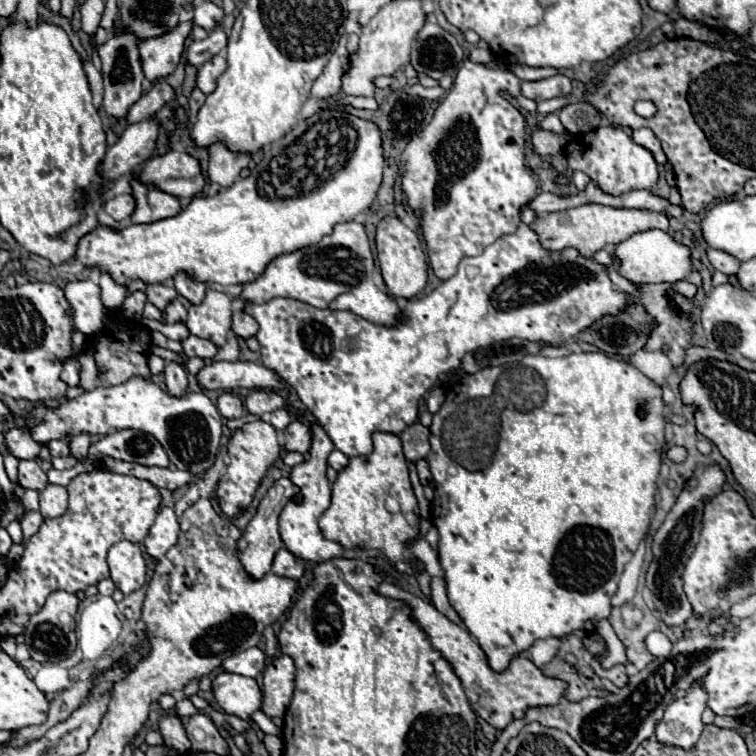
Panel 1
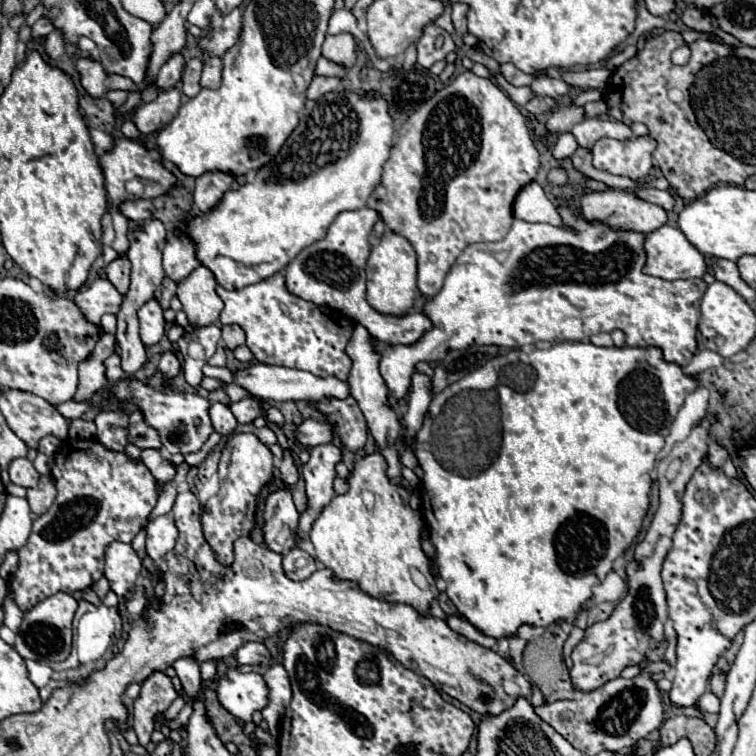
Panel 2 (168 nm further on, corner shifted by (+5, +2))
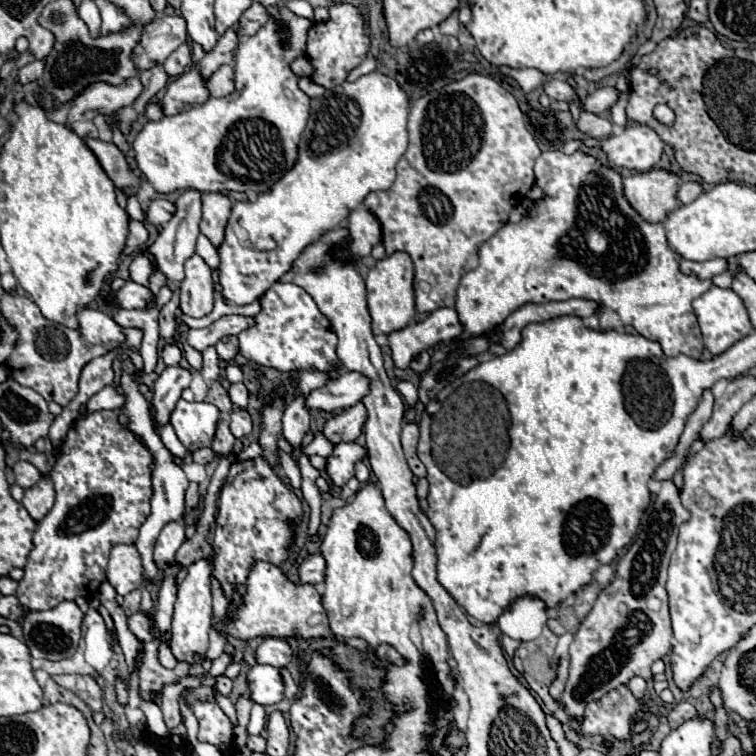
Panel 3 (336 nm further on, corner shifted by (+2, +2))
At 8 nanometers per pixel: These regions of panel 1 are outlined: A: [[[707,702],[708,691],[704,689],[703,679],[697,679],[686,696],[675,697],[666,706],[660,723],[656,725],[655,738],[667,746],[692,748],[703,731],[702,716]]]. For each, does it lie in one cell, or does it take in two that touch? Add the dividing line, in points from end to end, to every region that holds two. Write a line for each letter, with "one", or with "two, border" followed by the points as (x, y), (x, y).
A: one

